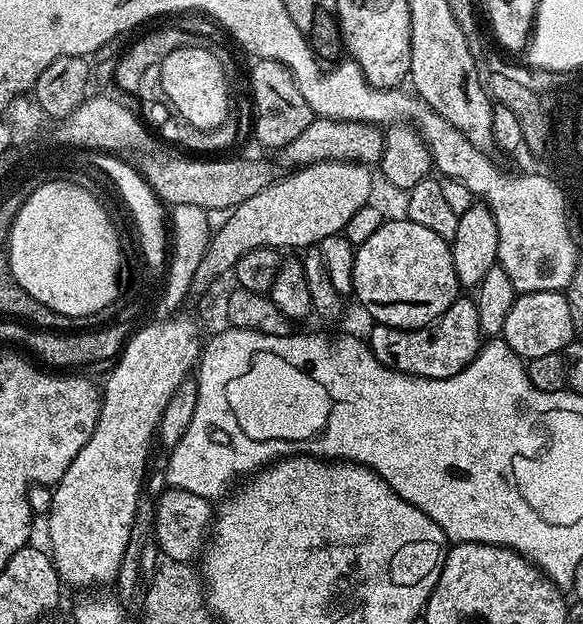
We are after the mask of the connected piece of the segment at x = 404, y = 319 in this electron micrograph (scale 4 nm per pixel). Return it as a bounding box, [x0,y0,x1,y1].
[353,218,461,328]

